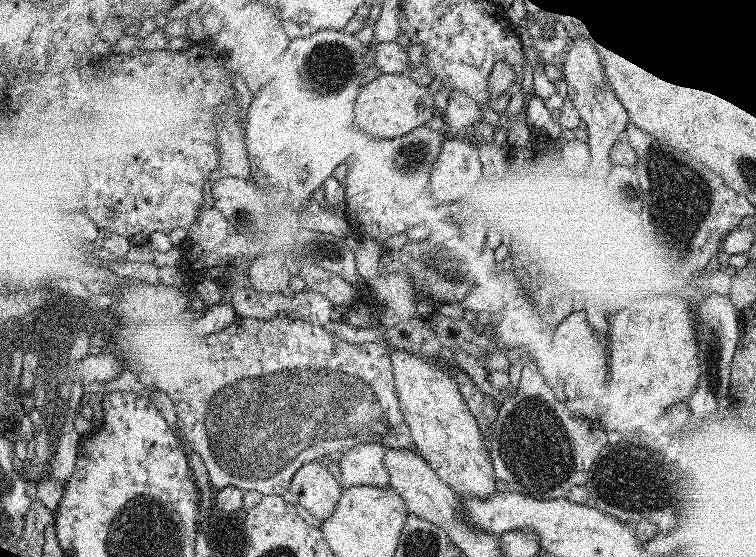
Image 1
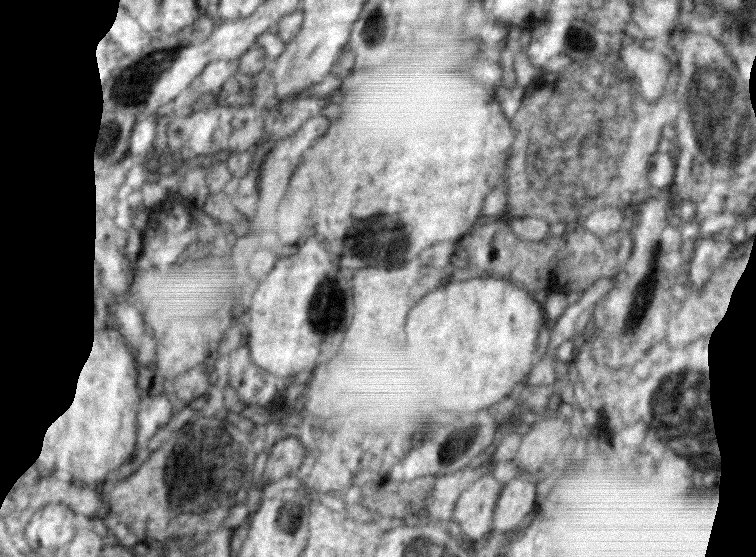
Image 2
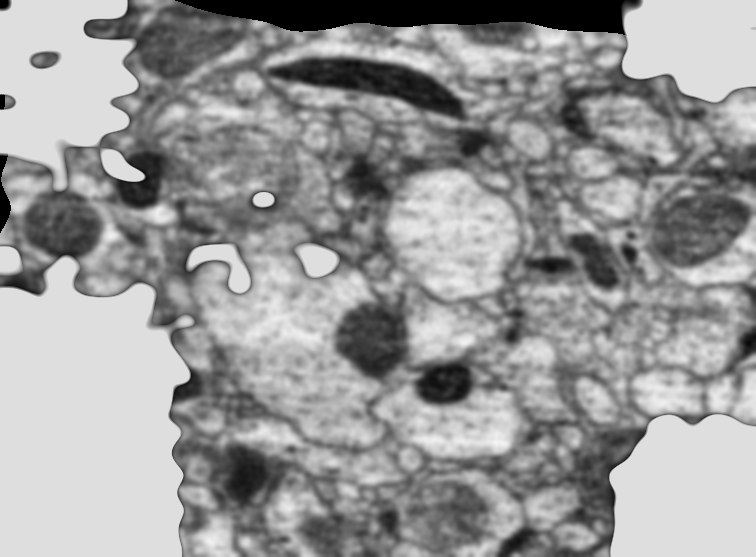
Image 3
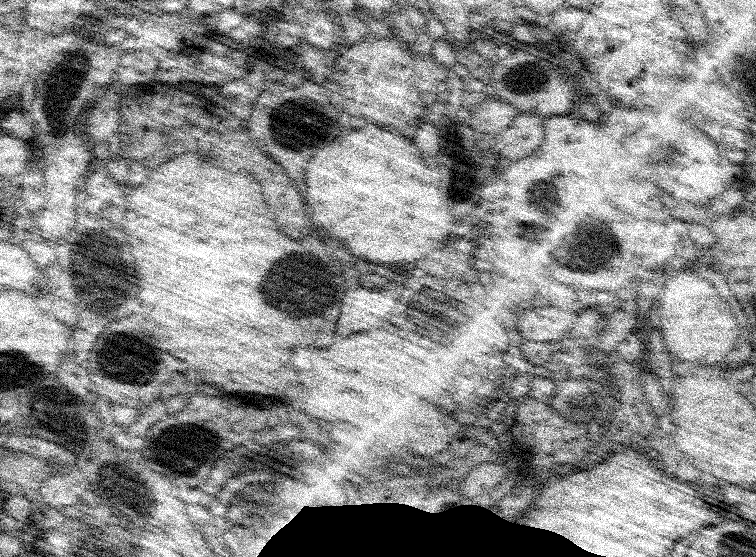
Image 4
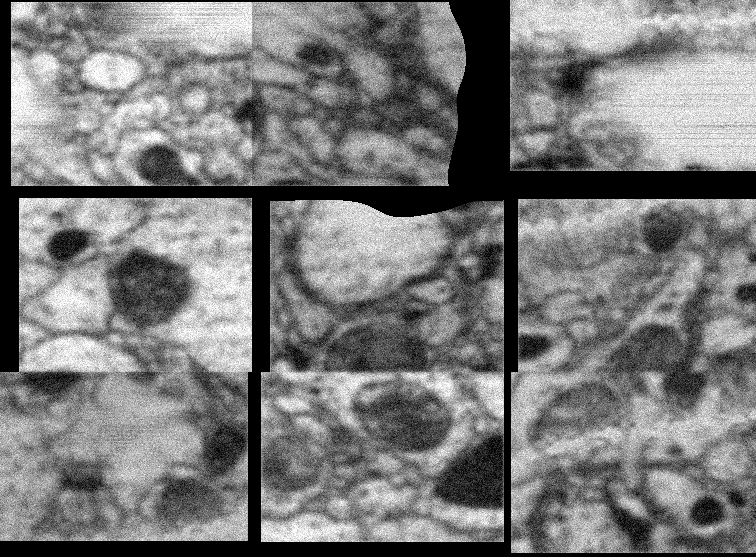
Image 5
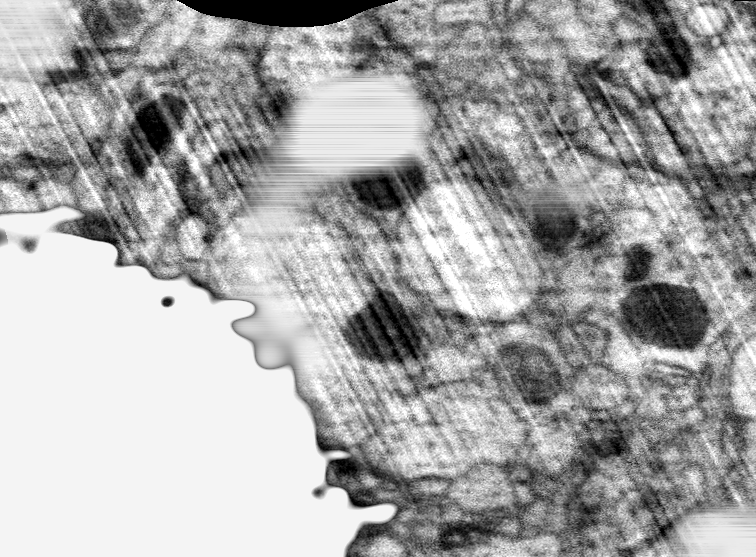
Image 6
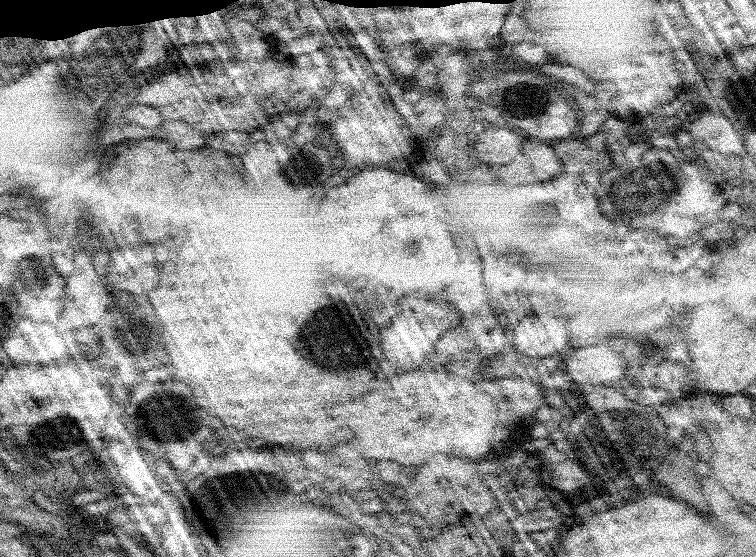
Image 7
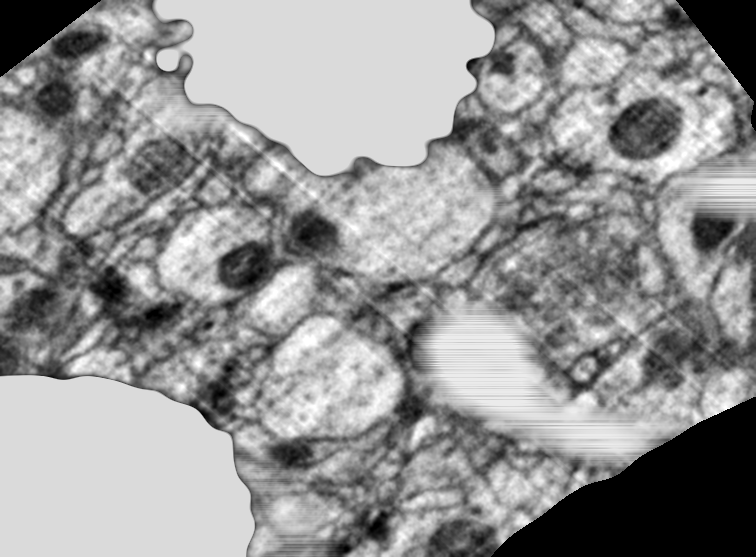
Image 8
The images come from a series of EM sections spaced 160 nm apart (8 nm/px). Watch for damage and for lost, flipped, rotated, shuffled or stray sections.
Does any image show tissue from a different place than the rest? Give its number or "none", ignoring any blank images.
1

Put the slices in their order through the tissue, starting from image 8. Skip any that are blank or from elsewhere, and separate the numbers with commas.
8, 2, 3, 5, 7, 4, 6

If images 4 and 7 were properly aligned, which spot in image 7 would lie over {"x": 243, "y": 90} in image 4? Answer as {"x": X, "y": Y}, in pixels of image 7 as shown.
{"x": 243, "y": 138}

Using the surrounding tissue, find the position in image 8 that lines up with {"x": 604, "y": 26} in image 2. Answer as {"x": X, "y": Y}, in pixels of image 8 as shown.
{"x": 635, "y": 216}

